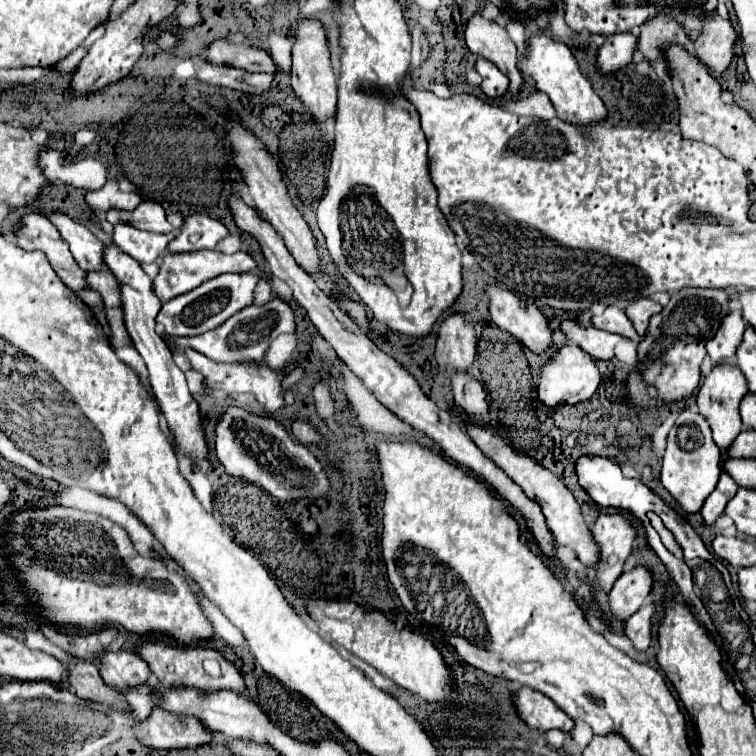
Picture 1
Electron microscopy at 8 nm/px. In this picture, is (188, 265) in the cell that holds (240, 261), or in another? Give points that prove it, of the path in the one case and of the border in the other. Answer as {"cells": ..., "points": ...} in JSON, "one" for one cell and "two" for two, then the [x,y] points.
{"cells":"one","points":[[214,267]]}

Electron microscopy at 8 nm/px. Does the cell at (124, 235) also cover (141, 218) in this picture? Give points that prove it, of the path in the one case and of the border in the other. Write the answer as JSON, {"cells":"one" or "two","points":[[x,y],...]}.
{"cells":"two","points":[[115,226],[126,224],[134,226],[139,230],[146,230],[147,232],[175,232]]}

